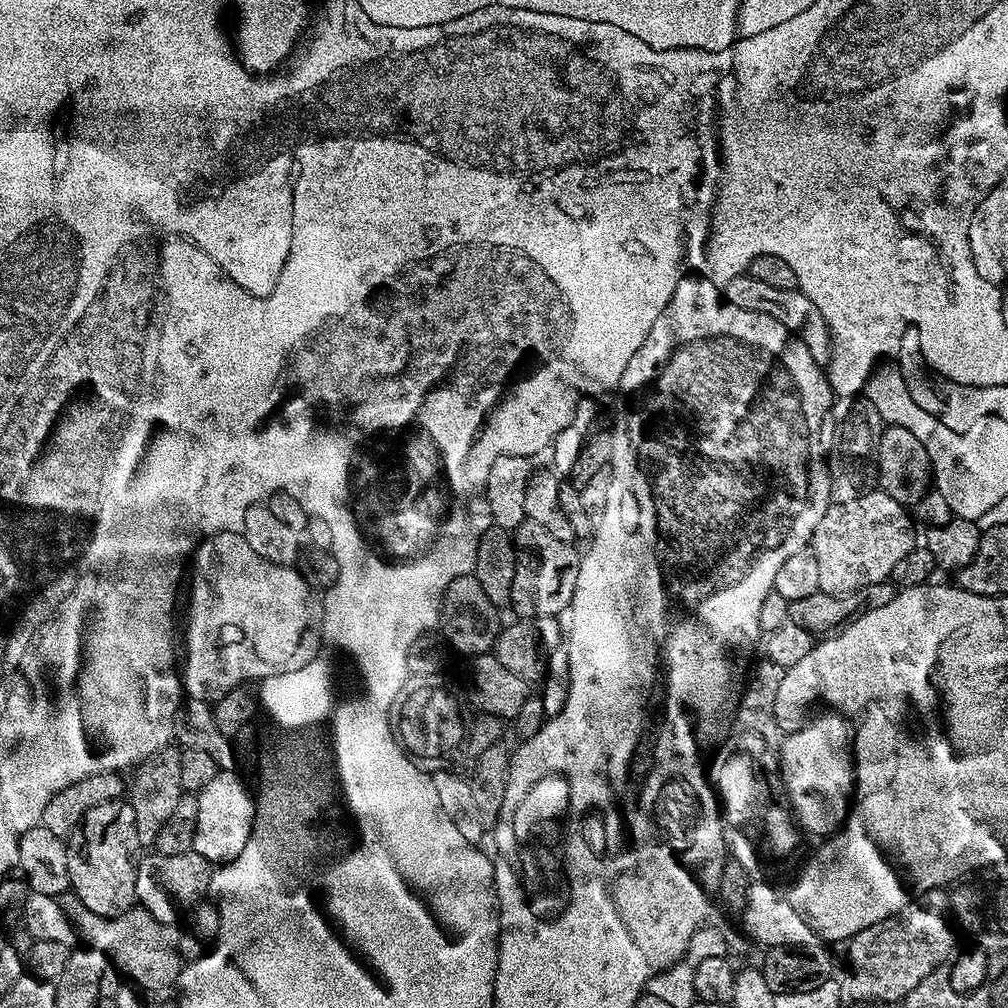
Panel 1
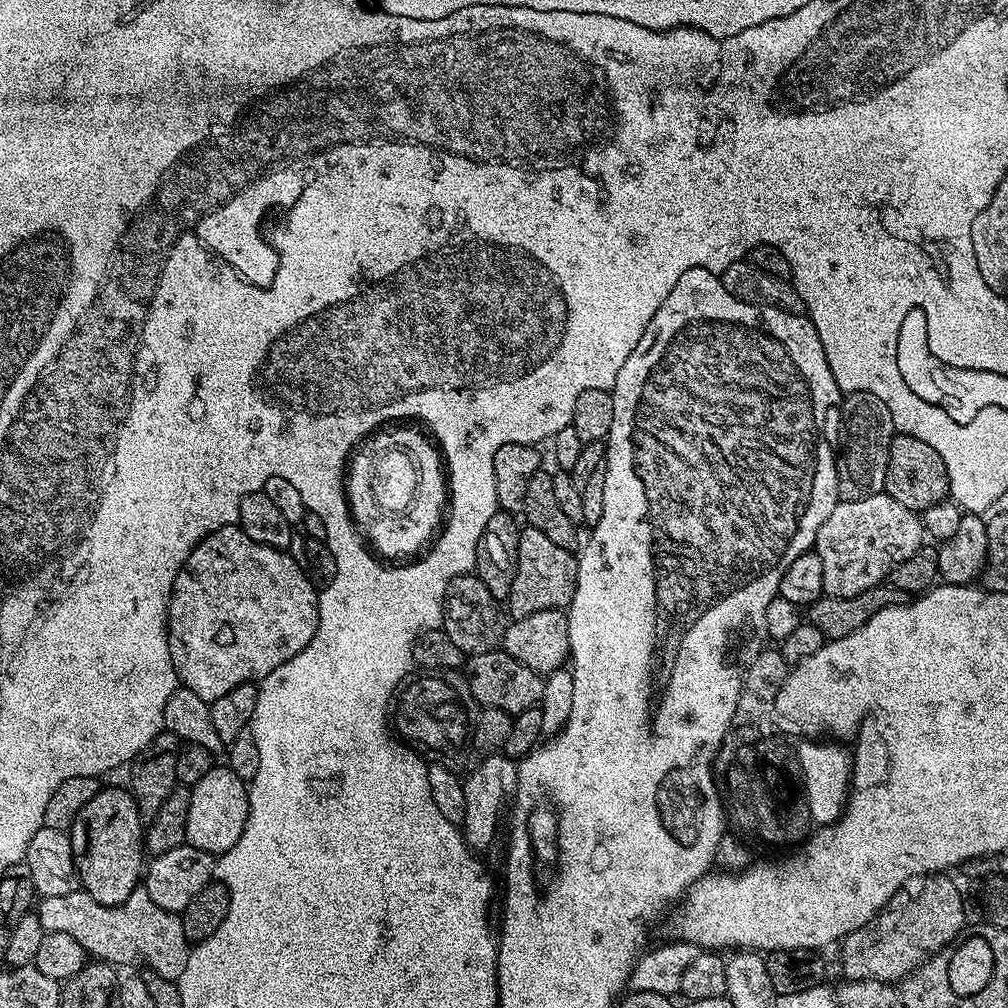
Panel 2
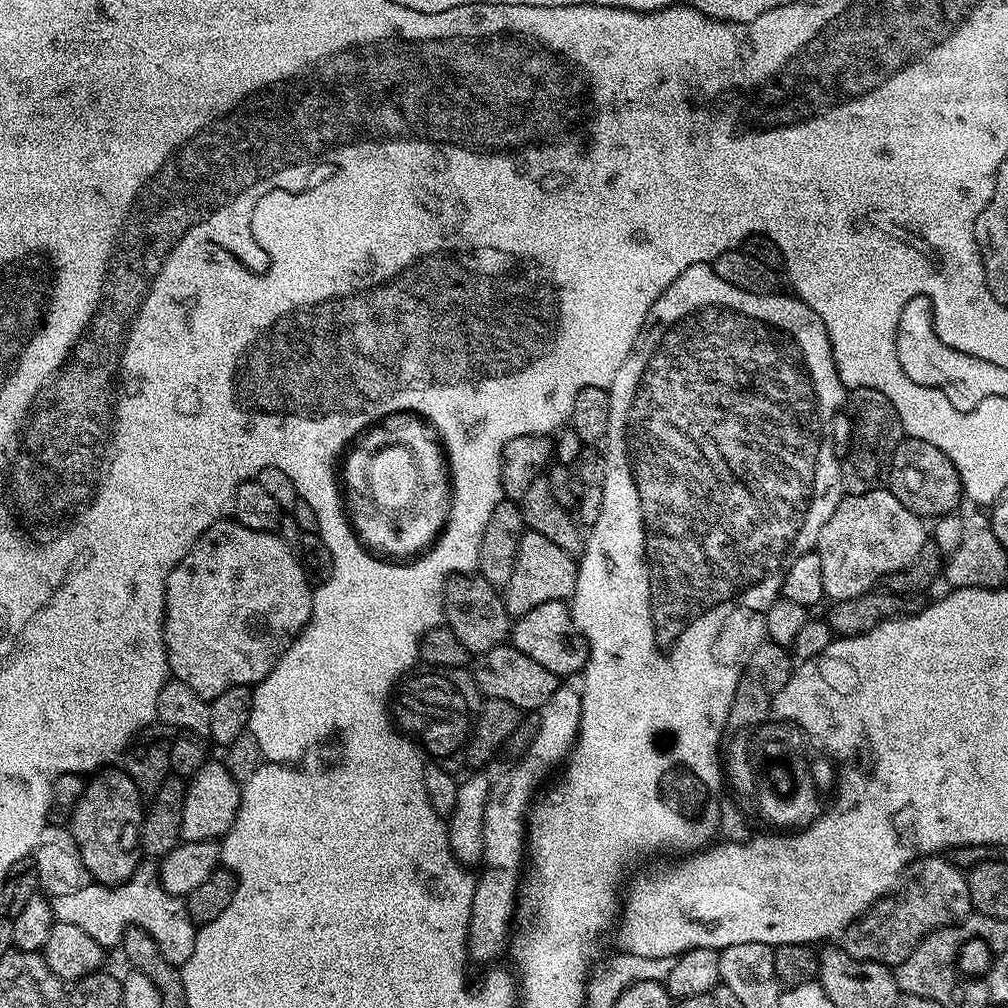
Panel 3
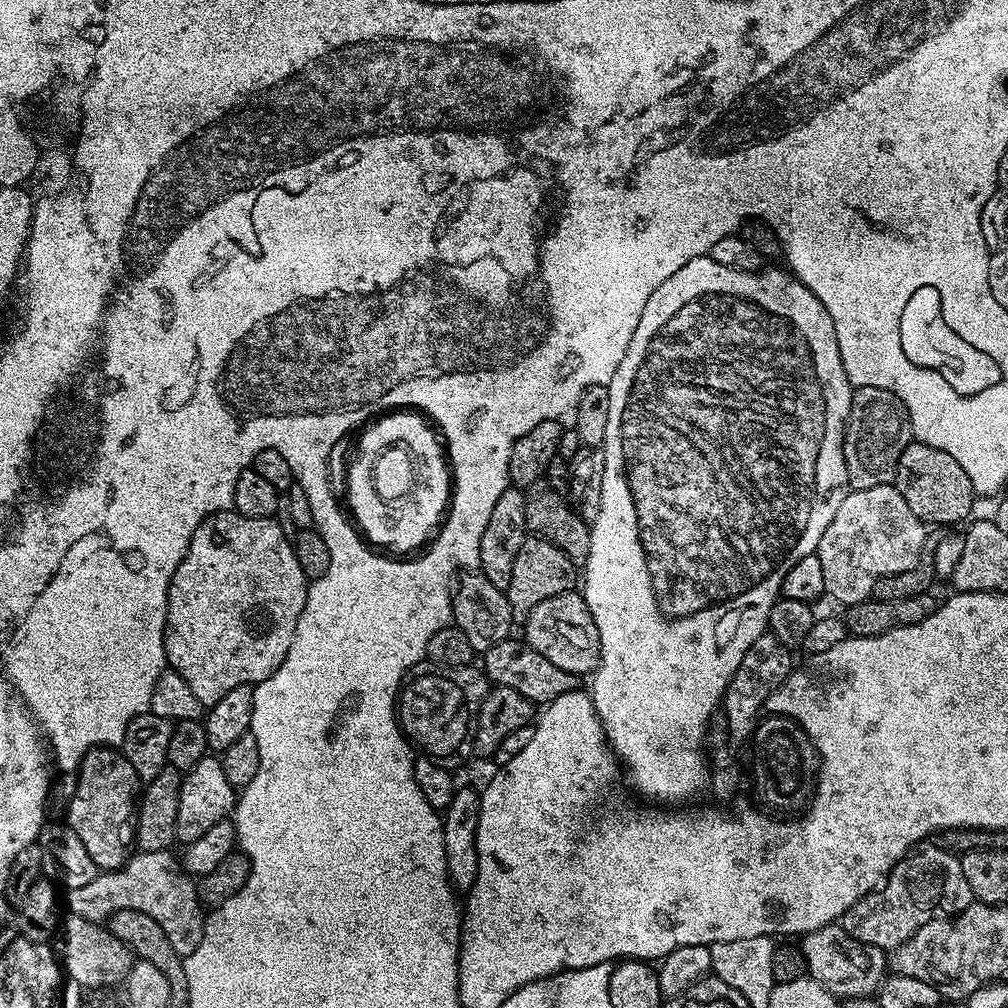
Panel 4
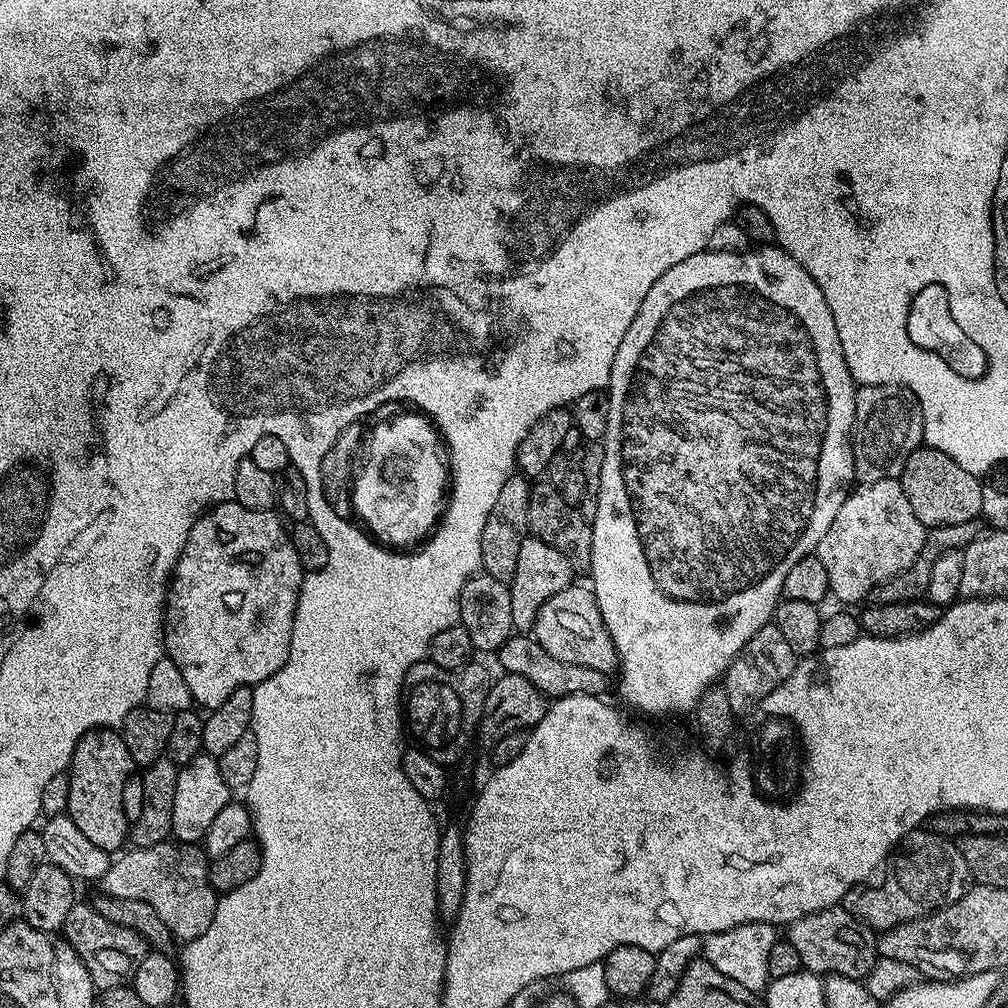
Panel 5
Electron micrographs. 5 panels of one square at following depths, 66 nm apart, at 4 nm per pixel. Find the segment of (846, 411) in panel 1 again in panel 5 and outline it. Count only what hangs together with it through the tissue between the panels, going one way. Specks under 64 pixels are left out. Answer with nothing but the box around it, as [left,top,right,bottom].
[851,384,924,484]

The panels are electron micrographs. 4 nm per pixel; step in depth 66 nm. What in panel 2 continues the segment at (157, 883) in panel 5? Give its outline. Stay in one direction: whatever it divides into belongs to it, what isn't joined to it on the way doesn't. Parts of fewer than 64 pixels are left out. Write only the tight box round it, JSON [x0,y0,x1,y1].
[38,886,190,981]

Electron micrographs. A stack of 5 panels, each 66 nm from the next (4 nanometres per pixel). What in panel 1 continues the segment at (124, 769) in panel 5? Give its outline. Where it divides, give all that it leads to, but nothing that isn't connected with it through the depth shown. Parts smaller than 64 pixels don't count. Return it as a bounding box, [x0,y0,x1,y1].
[66,799,142,917]

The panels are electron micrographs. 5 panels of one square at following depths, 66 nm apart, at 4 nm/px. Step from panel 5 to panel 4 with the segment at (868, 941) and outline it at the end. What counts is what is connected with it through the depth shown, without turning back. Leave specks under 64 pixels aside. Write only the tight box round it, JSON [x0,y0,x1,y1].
[798,922,890,1000]

